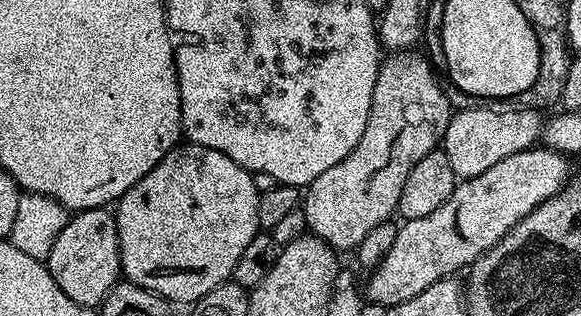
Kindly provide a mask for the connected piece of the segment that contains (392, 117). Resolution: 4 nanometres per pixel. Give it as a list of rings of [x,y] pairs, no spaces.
[[[414,49],[396,51],[381,60],[376,89],[372,89],[372,109],[368,113],[368,125],[364,125],[364,133],[360,141],[356,141],[356,149],[352,149],[352,153],[348,153],[348,157],[344,157],[340,165],[332,165],[332,169],[320,173],[320,177],[316,177],[316,181],[305,188],[300,210],[306,218],[309,234],[325,241],[335,252],[353,252],[360,241],[364,241],[364,237],[368,237],[368,233],[376,229],[376,225],[387,222],[397,212],[400,189],[404,189],[404,181],[408,181],[412,165],[416,165],[420,157],[428,157],[428,153],[435,151],[448,129],[452,114],[450,96],[445,90],[442,92],[430,59],[425,54],[417,55],[416,52]]]

